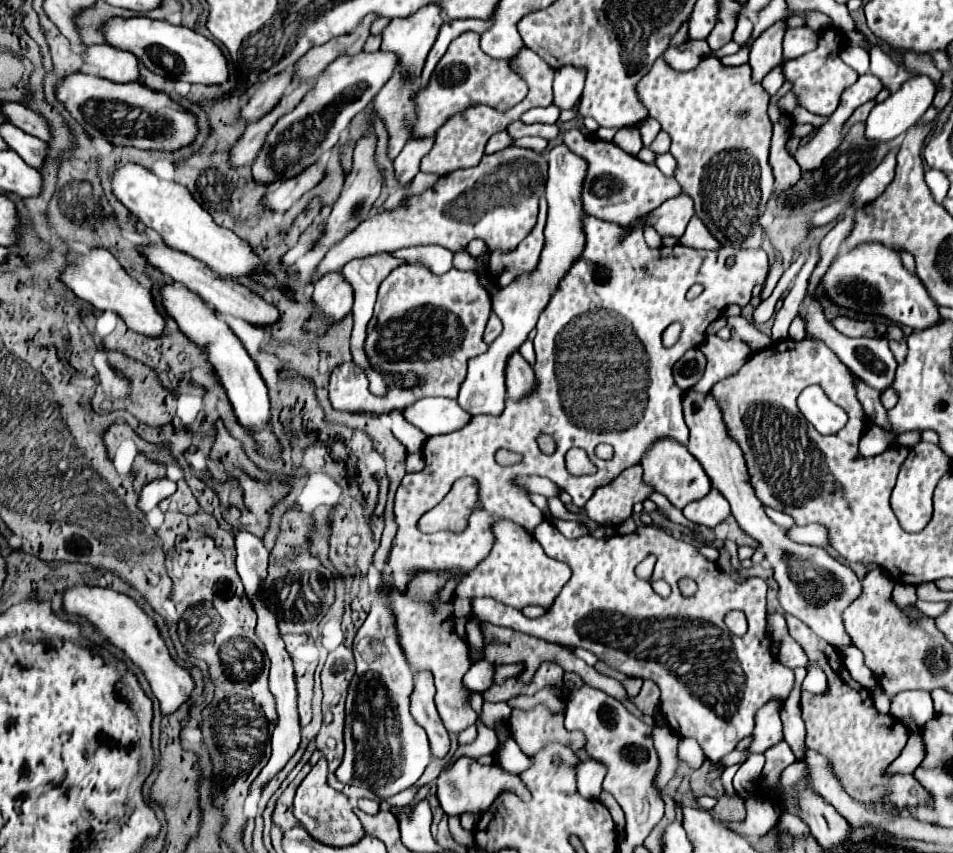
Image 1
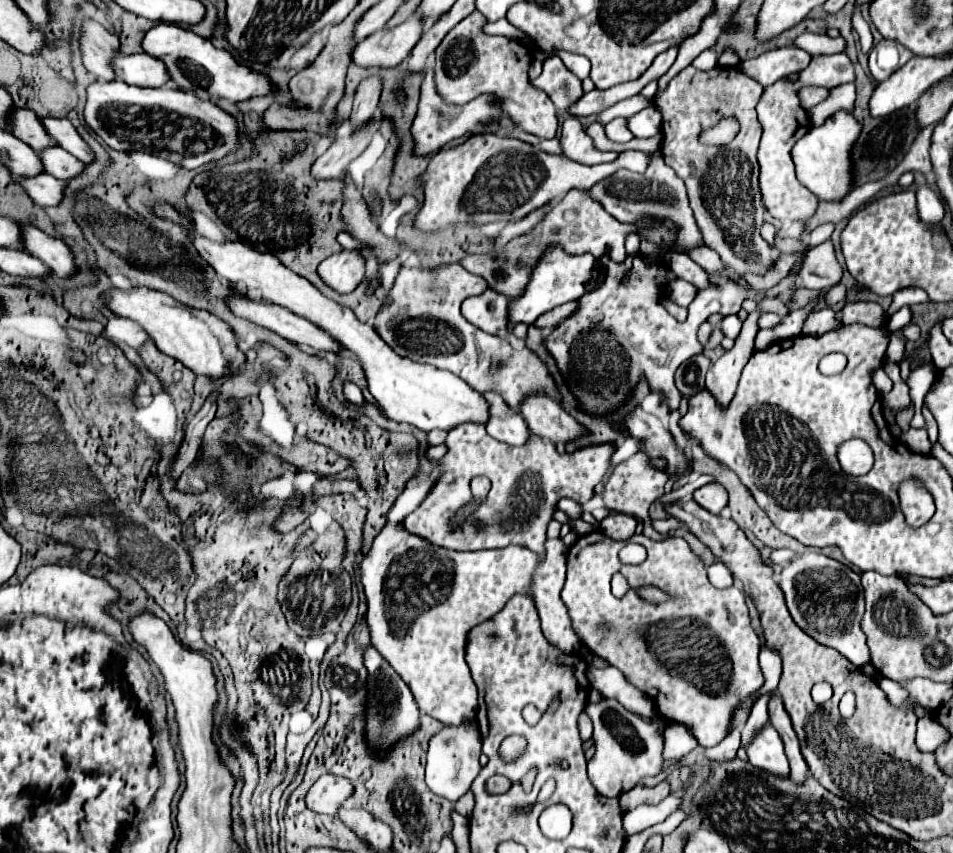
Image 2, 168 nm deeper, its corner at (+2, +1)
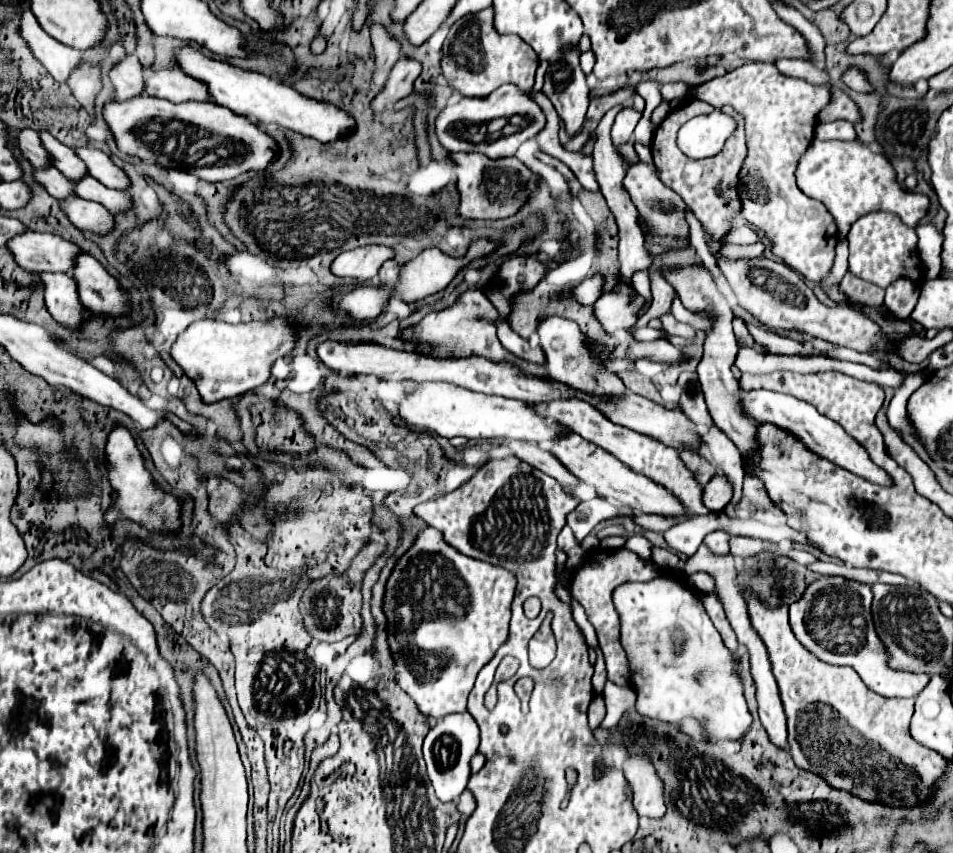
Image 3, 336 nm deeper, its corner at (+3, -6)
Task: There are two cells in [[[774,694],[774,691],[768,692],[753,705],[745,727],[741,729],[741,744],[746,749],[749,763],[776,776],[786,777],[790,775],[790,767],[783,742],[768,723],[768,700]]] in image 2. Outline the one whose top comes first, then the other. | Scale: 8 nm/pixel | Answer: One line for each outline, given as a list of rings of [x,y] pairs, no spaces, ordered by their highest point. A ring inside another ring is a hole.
[[[774,691],[768,692],[753,705],[751,715],[749,716],[745,727],[741,729],[742,747],[745,748],[749,744],[749,742],[751,742],[753,736],[755,736],[759,728],[761,728],[764,724],[768,724],[768,700],[770,699],[771,695],[774,694]]]
[[[770,723],[757,730],[745,747],[748,762],[756,768],[771,772],[776,776],[790,775],[790,767],[785,755],[783,742]]]

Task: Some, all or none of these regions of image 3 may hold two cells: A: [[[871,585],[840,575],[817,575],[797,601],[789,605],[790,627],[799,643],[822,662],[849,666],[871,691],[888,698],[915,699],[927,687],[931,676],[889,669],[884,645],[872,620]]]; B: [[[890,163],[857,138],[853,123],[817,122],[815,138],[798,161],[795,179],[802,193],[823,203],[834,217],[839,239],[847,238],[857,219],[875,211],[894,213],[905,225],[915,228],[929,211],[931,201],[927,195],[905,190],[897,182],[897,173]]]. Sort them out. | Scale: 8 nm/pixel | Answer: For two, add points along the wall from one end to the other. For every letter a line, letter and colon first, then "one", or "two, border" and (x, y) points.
A: one
B: two, border (815, 138), (824, 140), (839, 139), (842, 141), (856, 138)

